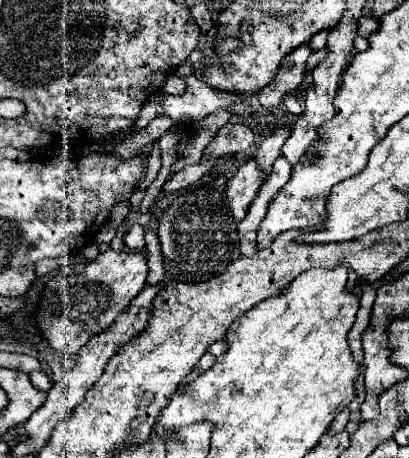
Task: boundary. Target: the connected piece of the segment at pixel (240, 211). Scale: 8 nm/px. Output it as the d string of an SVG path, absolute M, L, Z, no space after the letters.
M249 159L245 165L241 165L237 175L231 181L227 181L225 185L227 207L231 209L235 221L243 221L261 185L263 185L263 177L259 177L259 167L255 165L255 159Z

